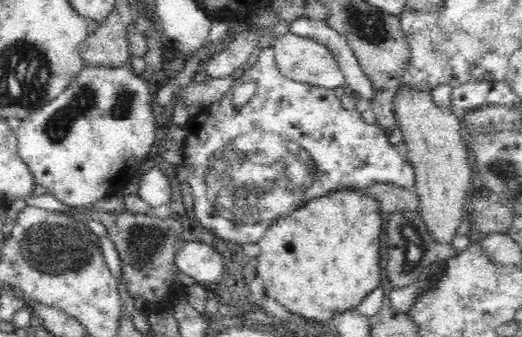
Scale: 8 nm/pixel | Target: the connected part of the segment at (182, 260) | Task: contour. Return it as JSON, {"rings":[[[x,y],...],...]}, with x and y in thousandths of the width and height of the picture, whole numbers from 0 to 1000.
{"rings":[[[354,718],[335,751],[335,780],[352,819],[370,837],[402,843],[421,834],[427,783],[423,757],[404,739],[404,727]]]}

